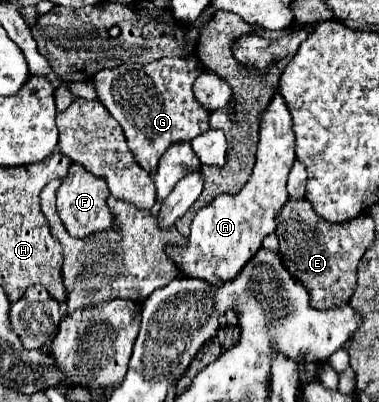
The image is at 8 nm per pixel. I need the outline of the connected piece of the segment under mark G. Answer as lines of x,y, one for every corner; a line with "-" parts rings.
164,57
148,65
126,63
114,69
104,69
94,77
100,103
122,125
136,163
150,175
158,169
158,161
170,145
190,141
210,129
210,111
198,105
192,93
192,83
200,73
202,65
196,61
196,57

